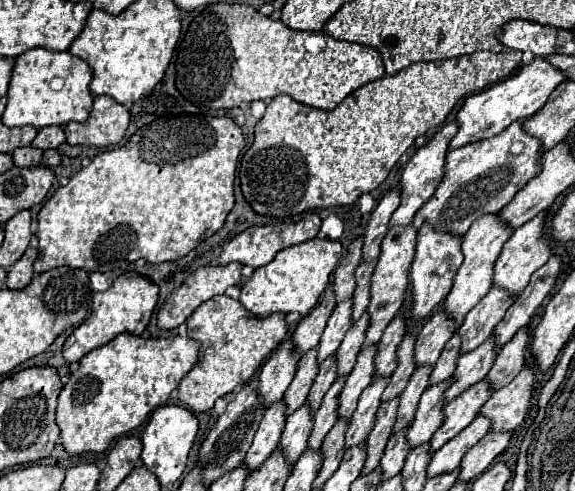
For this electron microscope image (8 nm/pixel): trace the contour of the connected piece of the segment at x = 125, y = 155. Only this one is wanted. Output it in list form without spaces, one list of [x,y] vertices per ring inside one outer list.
[[[181,114],[139,128],[125,146],[97,154],[89,166],[81,168],[67,186],[59,188],[43,204],[37,216],[35,236],[39,240],[39,256],[33,270],[43,274],[57,266],[71,266],[91,272],[111,272],[139,258],[145,258],[149,264],[183,258],[203,238],[213,236],[231,212],[235,166],[243,146],[241,128],[227,116],[201,118]]]

